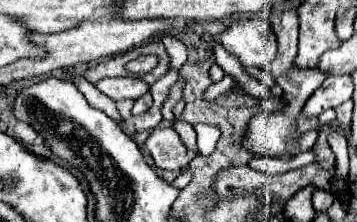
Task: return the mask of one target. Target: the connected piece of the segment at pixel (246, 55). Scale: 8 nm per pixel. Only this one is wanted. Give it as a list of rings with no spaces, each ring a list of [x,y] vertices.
[[[236,19],[220,41],[246,67],[266,67],[276,55],[276,35],[266,19]]]

